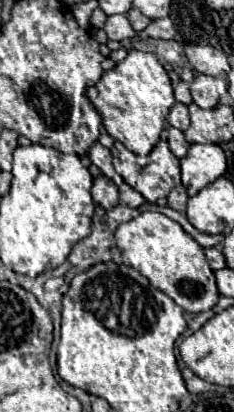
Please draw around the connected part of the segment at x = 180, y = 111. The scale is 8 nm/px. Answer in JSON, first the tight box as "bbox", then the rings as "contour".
{"bbox":[168,103,190,131],"contour":[[[176,103],[176,105],[170,109],[168,123],[170,123],[172,127],[178,127],[180,131],[186,131],[186,129],[188,129],[188,125],[190,125],[188,105],[184,105],[184,103]]]}

